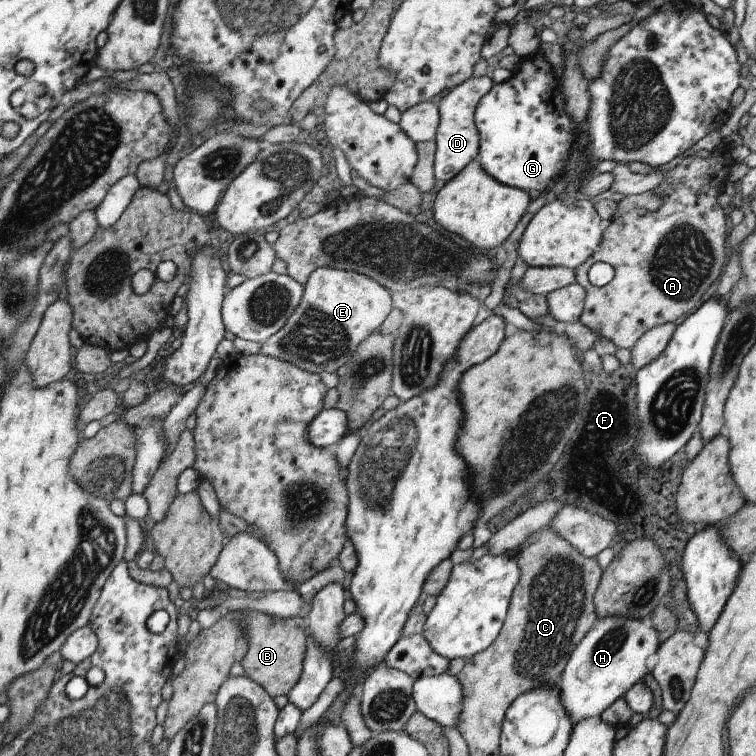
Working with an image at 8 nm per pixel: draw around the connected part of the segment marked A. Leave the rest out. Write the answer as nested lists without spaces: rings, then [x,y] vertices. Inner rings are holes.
[[[719,143],[718,146],[715,146],[715,148],[711,150],[710,156],[707,157],[709,158],[709,160],[707,160],[709,164],[707,164],[707,162],[695,164],[692,159],[688,159],[682,163],[677,170],[668,171],[665,176],[663,176],[663,180],[653,188],[655,194],[661,196],[661,206],[659,206],[659,208],[649,211],[643,208],[633,208],[629,210],[629,212],[625,212],[625,214],[621,215],[621,218],[614,218],[612,221],[604,223],[600,246],[593,251],[593,254],[587,258],[583,264],[580,264],[574,270],[574,282],[582,286],[585,293],[583,308],[578,316],[578,321],[581,322],[583,326],[587,326],[589,330],[595,332],[597,337],[603,336],[603,338],[607,338],[609,342],[613,342],[617,349],[626,348],[630,351],[635,346],[636,340],[648,330],[665,323],[675,322],[677,318],[689,314],[695,306],[699,306],[699,300],[701,300],[703,292],[705,292],[705,290],[713,284],[717,276],[719,276],[719,272],[721,272],[721,268],[723,268],[723,262],[725,262],[726,229],[724,215],[726,212],[723,210],[723,205],[716,202],[716,198],[719,195],[717,191],[722,185],[725,185],[728,180],[727,172],[729,172],[729,168],[732,166],[733,162],[736,161],[734,150],[735,149],[727,147],[724,143]],[[595,262],[605,262],[605,264],[609,264],[609,266],[613,268],[614,275],[612,280],[602,287],[595,287],[587,281],[586,272],[589,270],[591,264],[595,264]]]

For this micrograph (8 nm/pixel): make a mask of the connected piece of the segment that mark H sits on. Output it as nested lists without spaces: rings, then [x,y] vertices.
[[[604,616],[595,619],[593,626],[571,651],[569,660],[559,676],[560,701],[570,714],[573,723],[600,715],[614,700],[622,697],[636,682],[642,681],[647,671],[647,658],[655,654],[660,640],[658,630],[650,617],[627,618],[626,616]]]

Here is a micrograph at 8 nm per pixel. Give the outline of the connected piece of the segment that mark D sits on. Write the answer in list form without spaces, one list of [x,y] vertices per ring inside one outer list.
[[[482,75],[470,76],[461,84],[450,88],[437,104],[438,125],[434,136],[434,177],[441,182],[451,180],[466,164],[477,158],[479,135],[474,123],[474,110],[482,96],[493,86],[493,80]]]

